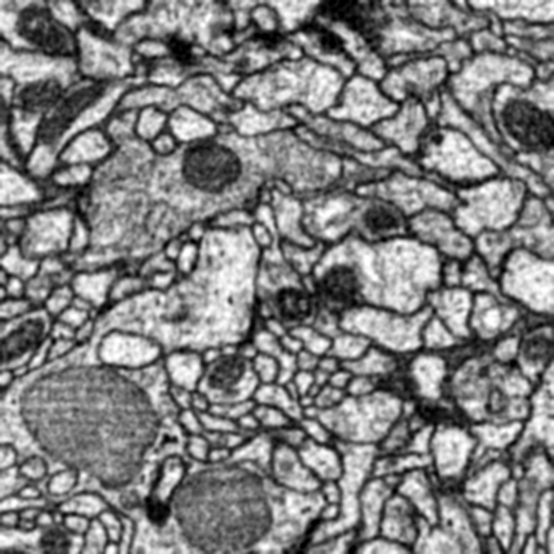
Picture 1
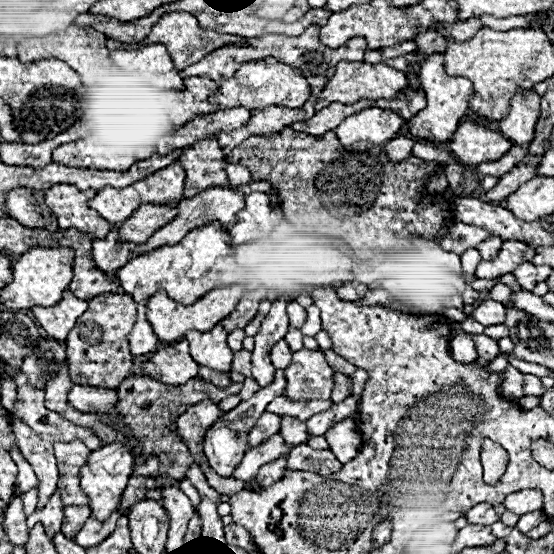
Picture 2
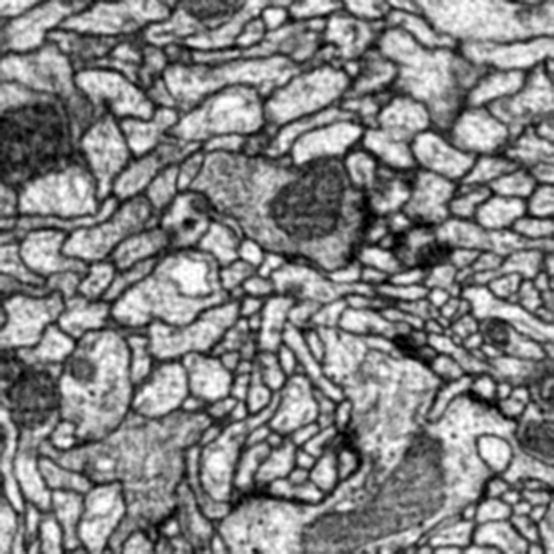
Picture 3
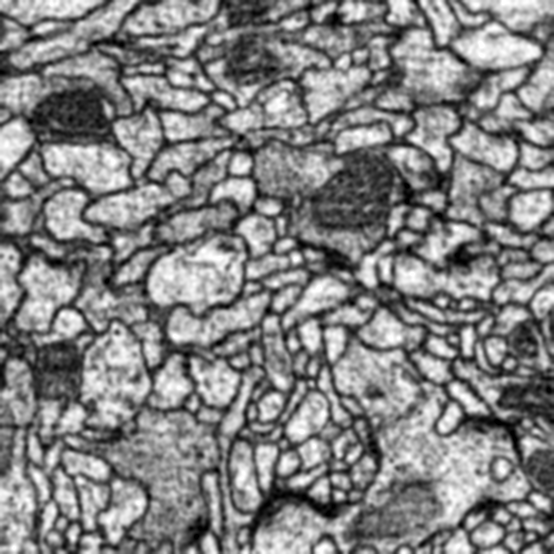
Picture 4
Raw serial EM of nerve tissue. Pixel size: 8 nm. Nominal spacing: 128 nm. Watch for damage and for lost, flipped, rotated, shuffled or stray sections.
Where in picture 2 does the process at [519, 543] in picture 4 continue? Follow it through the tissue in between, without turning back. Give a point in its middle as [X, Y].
[529, 551]

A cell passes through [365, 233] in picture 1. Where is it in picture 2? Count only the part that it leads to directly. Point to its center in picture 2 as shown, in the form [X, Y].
[220, 204]

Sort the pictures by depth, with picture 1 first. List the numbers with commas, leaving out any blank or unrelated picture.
1, 2, 3, 4

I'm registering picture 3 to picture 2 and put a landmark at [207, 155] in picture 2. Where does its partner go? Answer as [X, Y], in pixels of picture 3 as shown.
[170, 187]

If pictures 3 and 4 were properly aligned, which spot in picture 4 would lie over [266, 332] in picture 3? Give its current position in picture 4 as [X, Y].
[279, 331]

